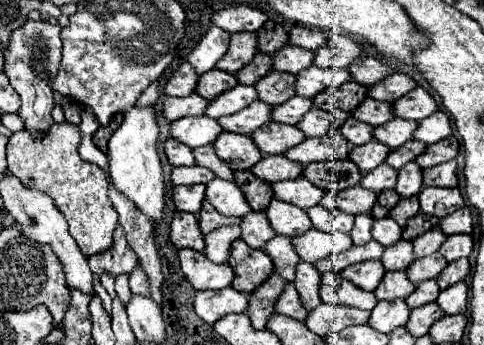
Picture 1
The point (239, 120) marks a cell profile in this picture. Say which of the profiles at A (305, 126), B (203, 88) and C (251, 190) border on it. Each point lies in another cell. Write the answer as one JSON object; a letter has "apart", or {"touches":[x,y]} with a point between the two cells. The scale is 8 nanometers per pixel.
{"A":"apart","B":"apart","C":"apart"}

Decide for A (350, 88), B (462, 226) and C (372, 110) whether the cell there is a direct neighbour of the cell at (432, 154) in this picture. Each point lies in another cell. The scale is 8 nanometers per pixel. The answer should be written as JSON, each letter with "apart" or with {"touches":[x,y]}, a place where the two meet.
{"A":"apart","B":"apart","C":"apart"}

